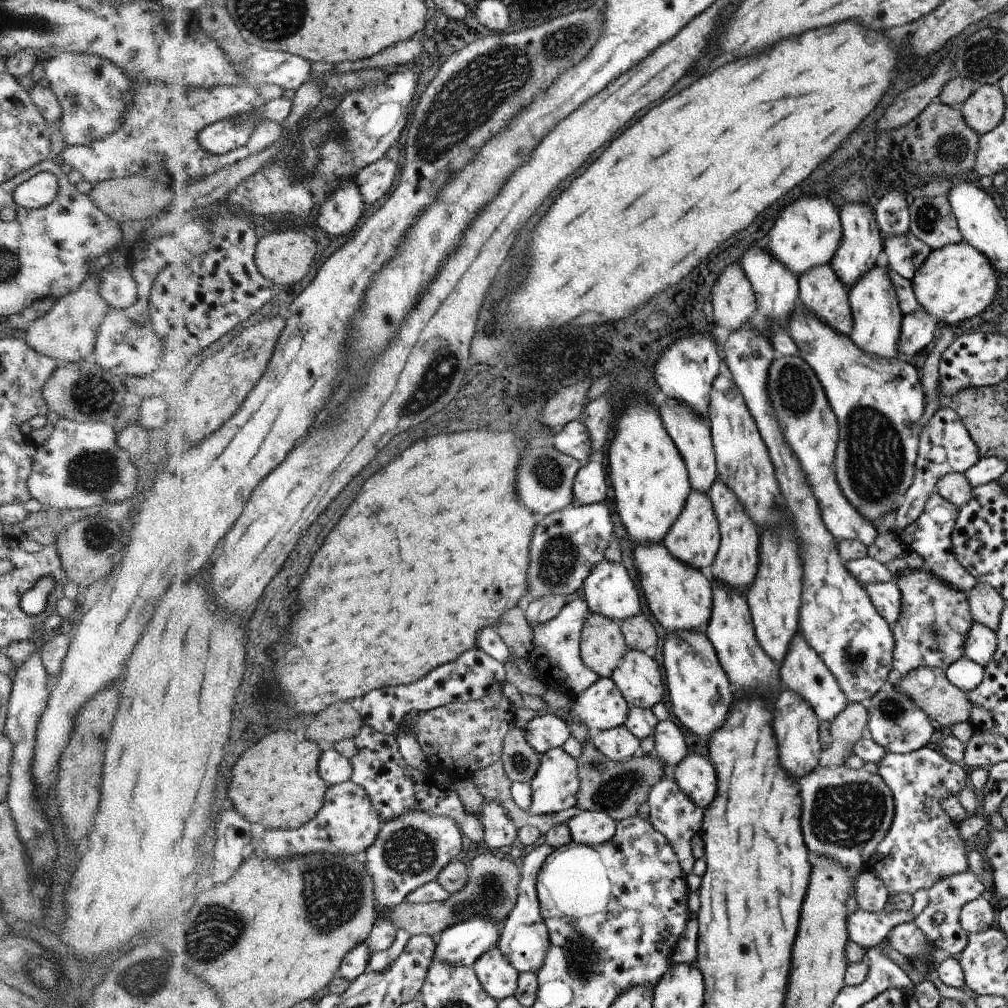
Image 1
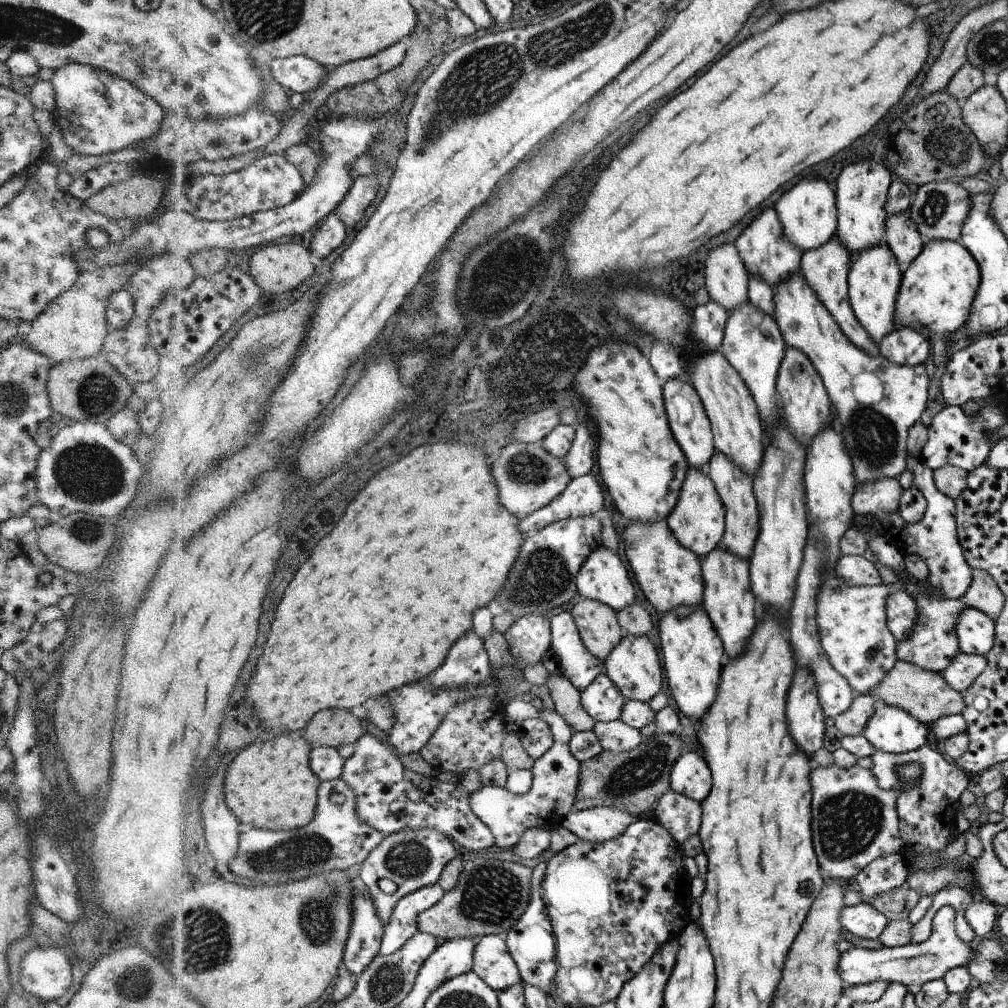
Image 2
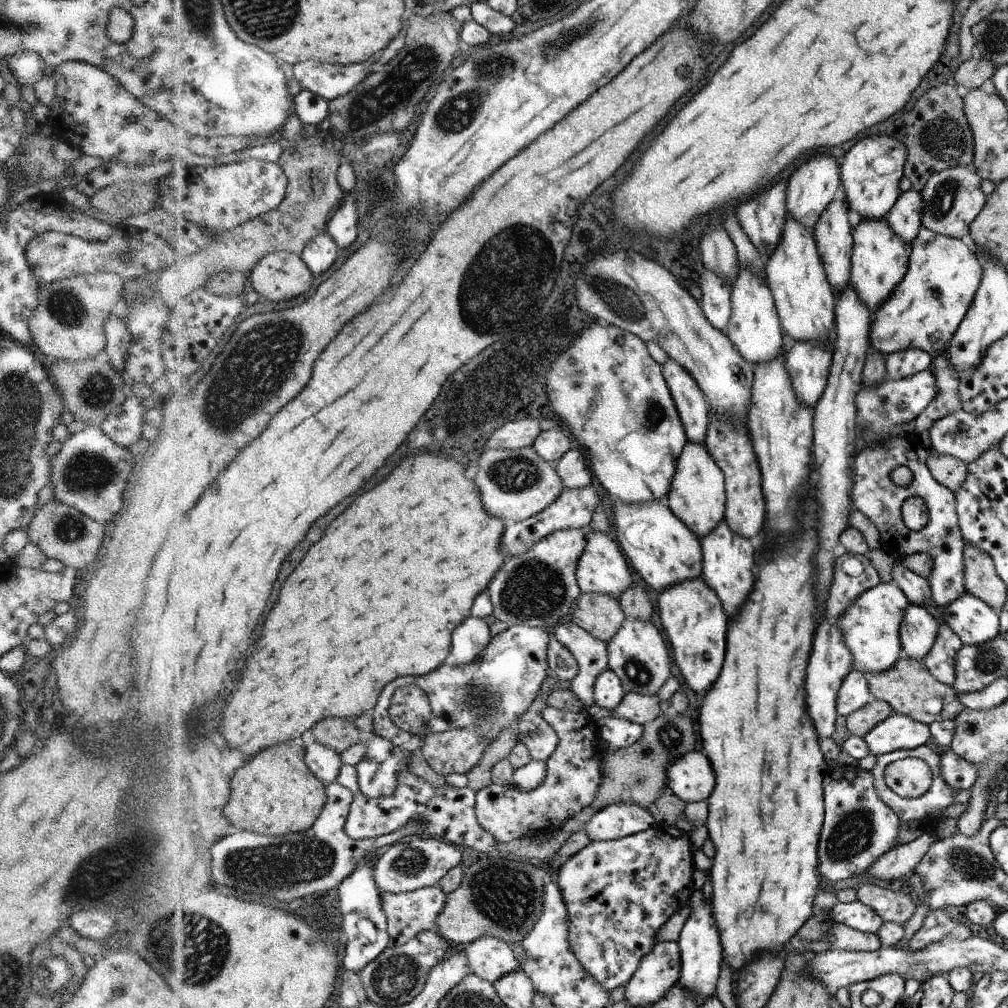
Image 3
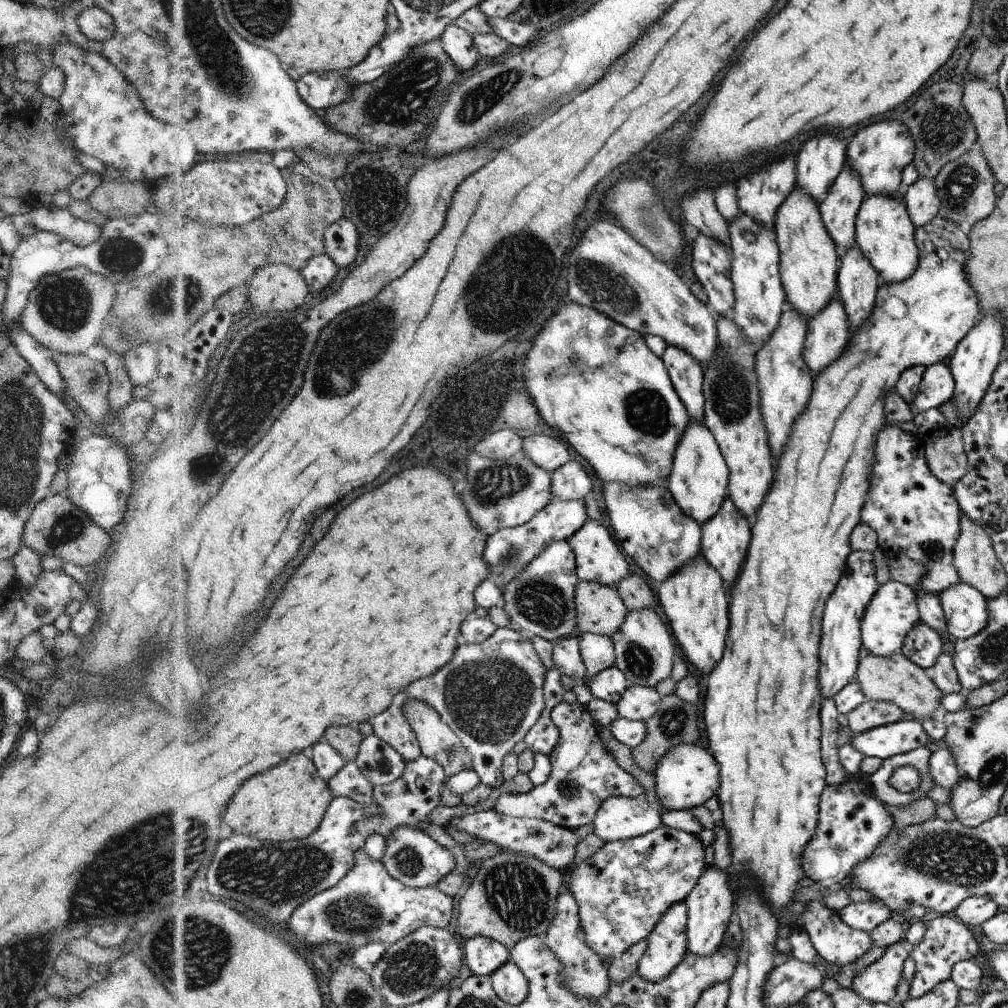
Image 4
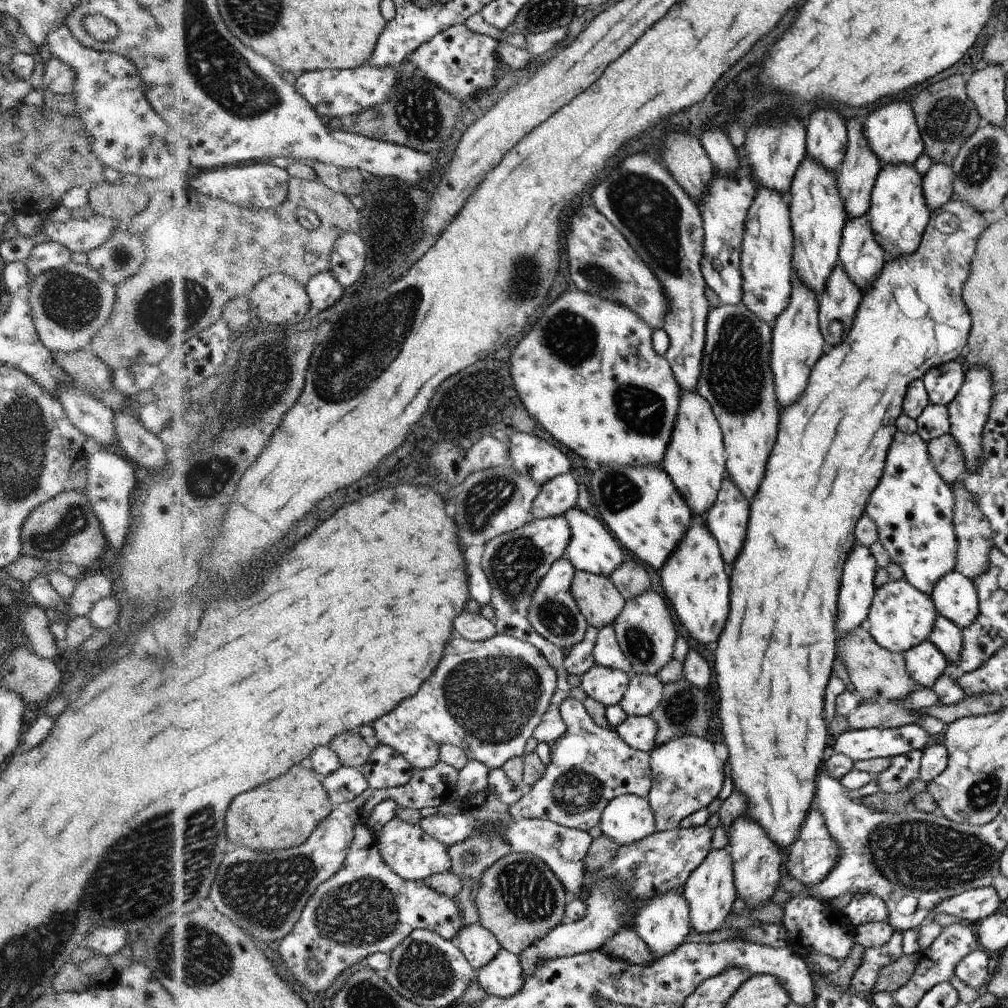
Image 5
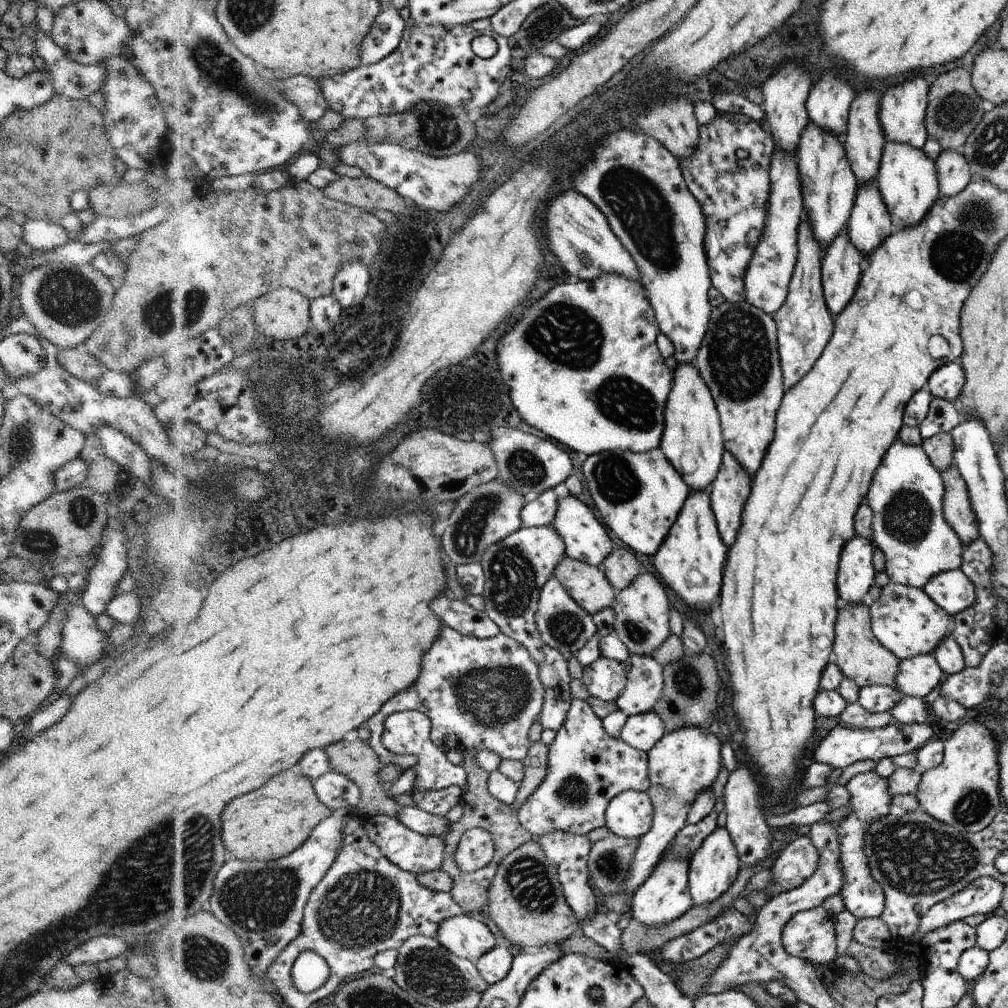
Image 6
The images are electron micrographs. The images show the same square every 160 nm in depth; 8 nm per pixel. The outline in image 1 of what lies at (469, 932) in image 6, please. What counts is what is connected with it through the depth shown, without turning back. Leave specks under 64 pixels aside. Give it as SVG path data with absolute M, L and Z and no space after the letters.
M497 945L477 958L473 969L486 992L501 1002L512 997L520 983L520 972Z

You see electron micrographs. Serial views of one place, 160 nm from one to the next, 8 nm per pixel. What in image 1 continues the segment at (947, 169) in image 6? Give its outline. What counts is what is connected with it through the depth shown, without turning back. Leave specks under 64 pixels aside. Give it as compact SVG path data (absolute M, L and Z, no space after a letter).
M912 231L900 236L886 236L884 253L887 266L909 281L913 274L924 264L931 248L913 235Z

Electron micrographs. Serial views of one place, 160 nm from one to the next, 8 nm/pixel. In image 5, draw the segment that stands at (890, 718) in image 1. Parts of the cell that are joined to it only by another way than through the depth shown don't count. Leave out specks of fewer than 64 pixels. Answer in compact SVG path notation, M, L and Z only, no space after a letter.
M916 723L898 728L850 729L832 741L831 754L847 756L854 762L878 756L900 757L926 748L930 740L928 733Z

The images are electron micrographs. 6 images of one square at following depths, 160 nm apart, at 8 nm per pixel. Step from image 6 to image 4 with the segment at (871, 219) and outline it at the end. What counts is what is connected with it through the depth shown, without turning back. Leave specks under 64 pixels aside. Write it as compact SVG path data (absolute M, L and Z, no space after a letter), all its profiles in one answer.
M851 246L840 255L838 297L843 300L851 328L858 330L873 308L880 285L878 271L859 246Z

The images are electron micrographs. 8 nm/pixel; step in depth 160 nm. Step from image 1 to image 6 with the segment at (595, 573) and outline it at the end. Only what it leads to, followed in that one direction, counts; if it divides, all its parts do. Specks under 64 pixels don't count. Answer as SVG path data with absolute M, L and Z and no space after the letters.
M574 495L557 500L558 508L550 526L565 542L565 554L570 558L602 568L602 561L612 552L612 542L606 528L596 520L592 510Z

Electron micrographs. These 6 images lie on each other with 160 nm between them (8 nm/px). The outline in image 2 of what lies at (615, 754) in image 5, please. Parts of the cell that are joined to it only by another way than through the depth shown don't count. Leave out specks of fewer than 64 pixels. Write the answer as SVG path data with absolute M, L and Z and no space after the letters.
M516 698L504 707L506 716L513 721L520 722L523 718L542 719L549 723L553 731L552 748L536 759L530 768L533 774L532 788L526 794L514 794L506 787L488 785L469 795L474 814L492 831L496 846L501 846L502 850L514 850L526 830L557 826L572 812L576 805L582 766L581 762L574 758L569 747L574 730L556 709L538 710L534 704Z

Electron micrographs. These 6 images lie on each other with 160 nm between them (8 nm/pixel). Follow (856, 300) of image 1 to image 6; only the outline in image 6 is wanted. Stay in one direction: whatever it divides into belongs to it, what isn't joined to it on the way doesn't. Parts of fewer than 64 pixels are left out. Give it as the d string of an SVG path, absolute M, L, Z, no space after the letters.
M892 141L886 143L876 182L892 221L898 227L919 225L937 198L941 196L936 160L930 158L923 148L910 143Z

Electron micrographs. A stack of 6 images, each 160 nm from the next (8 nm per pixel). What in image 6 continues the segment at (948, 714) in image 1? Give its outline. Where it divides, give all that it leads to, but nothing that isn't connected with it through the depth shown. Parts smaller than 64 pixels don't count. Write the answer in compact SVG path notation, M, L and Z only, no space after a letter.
M842 602L842 610L837 614L836 641L830 663L837 664L845 677L852 679L860 688L868 685L894 685L900 660L887 647L882 646L873 633L872 614L869 604Z

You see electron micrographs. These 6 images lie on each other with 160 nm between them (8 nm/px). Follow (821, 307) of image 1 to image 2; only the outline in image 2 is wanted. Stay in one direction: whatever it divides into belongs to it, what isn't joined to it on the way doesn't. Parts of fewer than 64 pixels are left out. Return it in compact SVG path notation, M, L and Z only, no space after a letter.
M838 234L825 245L807 250L801 258L801 270L807 278L807 283L817 292L821 301L849 337L850 342L853 342L860 350L866 351L871 356L880 355L880 346L873 341L869 332L861 325L854 314L851 302L848 302L849 282L846 282L846 276L849 276L848 266L850 266L850 250L838 238Z

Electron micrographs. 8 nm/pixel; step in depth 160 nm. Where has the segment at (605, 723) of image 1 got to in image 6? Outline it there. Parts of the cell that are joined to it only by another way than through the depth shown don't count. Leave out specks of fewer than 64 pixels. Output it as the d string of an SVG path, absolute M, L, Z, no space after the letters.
M600 656L583 668L581 681L586 684L590 695L610 702L624 692L628 684L628 670L619 660Z

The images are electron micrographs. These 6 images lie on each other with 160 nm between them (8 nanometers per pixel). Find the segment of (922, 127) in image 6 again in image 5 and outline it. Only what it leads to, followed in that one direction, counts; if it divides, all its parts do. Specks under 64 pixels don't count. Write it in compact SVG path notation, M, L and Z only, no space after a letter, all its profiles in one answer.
M894 100L874 110L864 123L871 149L879 156L882 165L886 163L915 163L918 157L925 152L925 142L922 140L920 127L917 125L917 117L906 100Z

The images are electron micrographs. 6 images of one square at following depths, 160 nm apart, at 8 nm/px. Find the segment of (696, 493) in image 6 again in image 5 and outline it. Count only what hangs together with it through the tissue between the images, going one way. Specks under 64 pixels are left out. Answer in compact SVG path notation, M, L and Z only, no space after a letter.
M693 515L681 544L660 569L660 584L690 636L702 644L710 644L712 640L718 640L728 616L730 580L722 562L721 550L718 550L719 544L705 522L705 516Z

